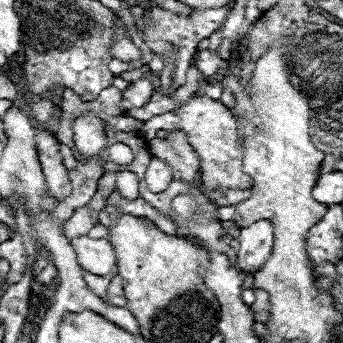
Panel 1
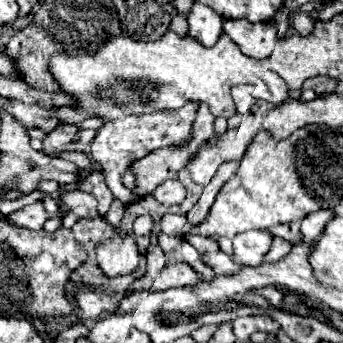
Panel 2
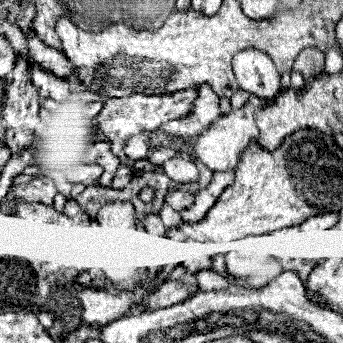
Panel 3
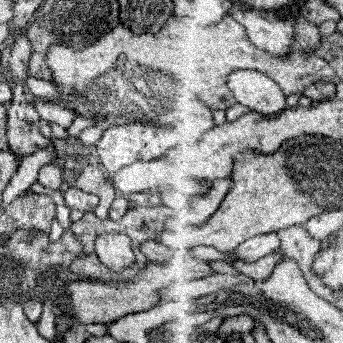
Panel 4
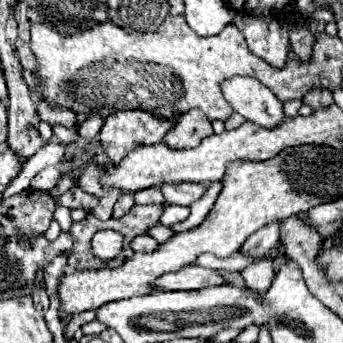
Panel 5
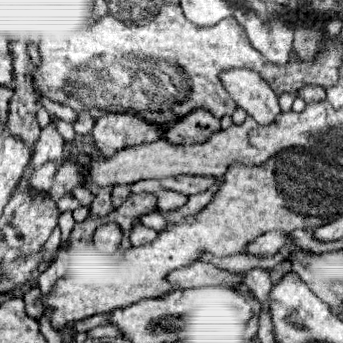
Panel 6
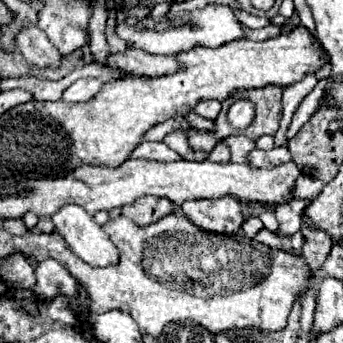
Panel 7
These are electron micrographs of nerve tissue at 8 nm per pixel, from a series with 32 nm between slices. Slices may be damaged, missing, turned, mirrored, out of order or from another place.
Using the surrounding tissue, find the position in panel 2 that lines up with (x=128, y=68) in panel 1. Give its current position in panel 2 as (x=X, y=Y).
(x=55, y=212)

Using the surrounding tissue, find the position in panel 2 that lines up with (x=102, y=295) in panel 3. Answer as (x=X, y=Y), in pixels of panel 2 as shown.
(x=95, y=293)

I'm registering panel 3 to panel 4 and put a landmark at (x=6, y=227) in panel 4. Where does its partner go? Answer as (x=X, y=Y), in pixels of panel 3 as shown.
(x=9, y=206)

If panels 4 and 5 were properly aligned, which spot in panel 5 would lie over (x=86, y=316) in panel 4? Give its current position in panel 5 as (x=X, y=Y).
(x=79, y=304)

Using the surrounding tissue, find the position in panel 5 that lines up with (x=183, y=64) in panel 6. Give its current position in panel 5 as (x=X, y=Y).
(x=184, y=70)

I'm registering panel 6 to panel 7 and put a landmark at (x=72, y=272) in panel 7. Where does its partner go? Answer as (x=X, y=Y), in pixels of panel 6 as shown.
(x=257, y=56)

